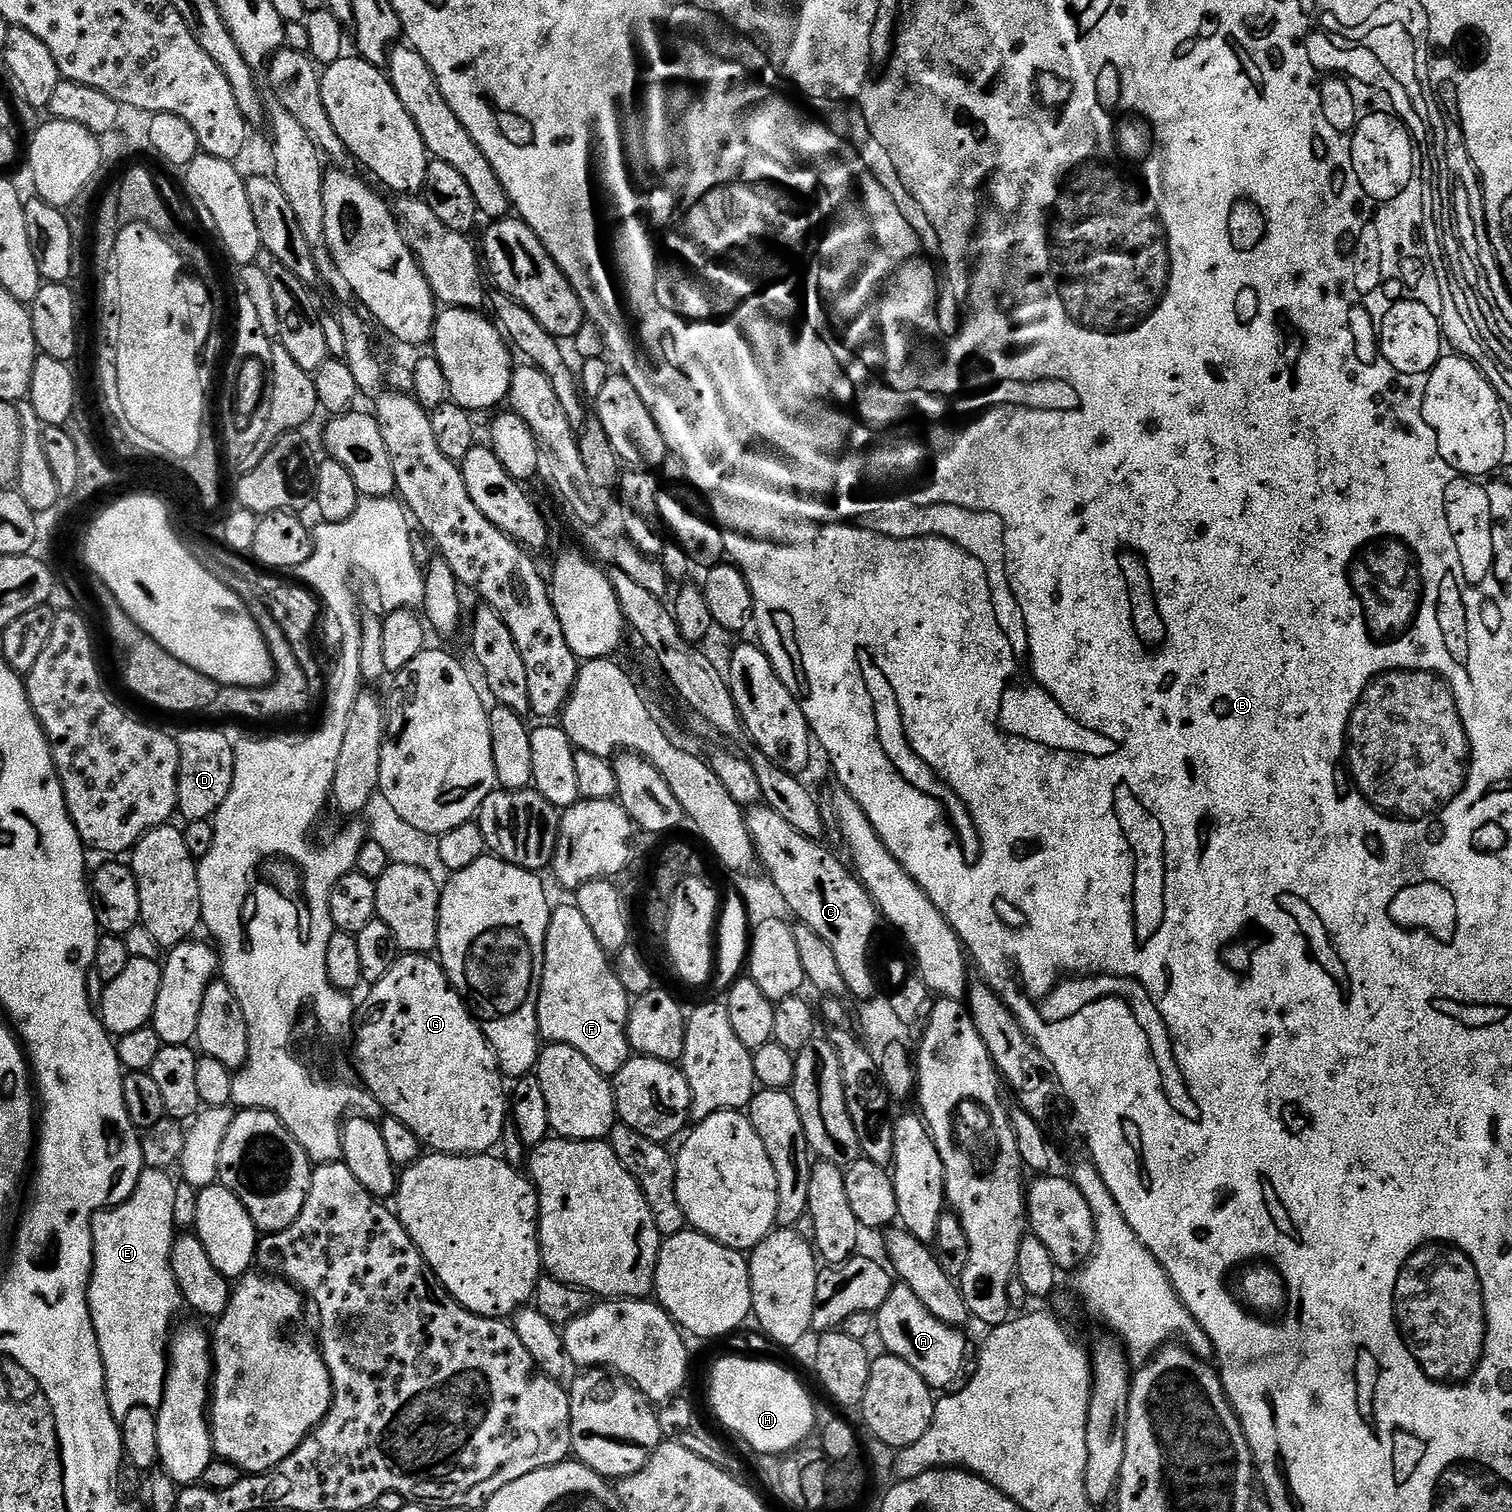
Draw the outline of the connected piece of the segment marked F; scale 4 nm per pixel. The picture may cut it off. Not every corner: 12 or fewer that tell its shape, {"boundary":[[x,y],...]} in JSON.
{"boundary":[[553,907],[541,1037],[605,1076],[630,1058],[630,997],[582,910]]}

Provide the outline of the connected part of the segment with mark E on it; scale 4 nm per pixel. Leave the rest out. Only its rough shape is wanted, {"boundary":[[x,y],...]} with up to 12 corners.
{"boundary":[[176,1184],[92,1219],[88,1305],[117,1422],[159,1408],[182,1309]]}

